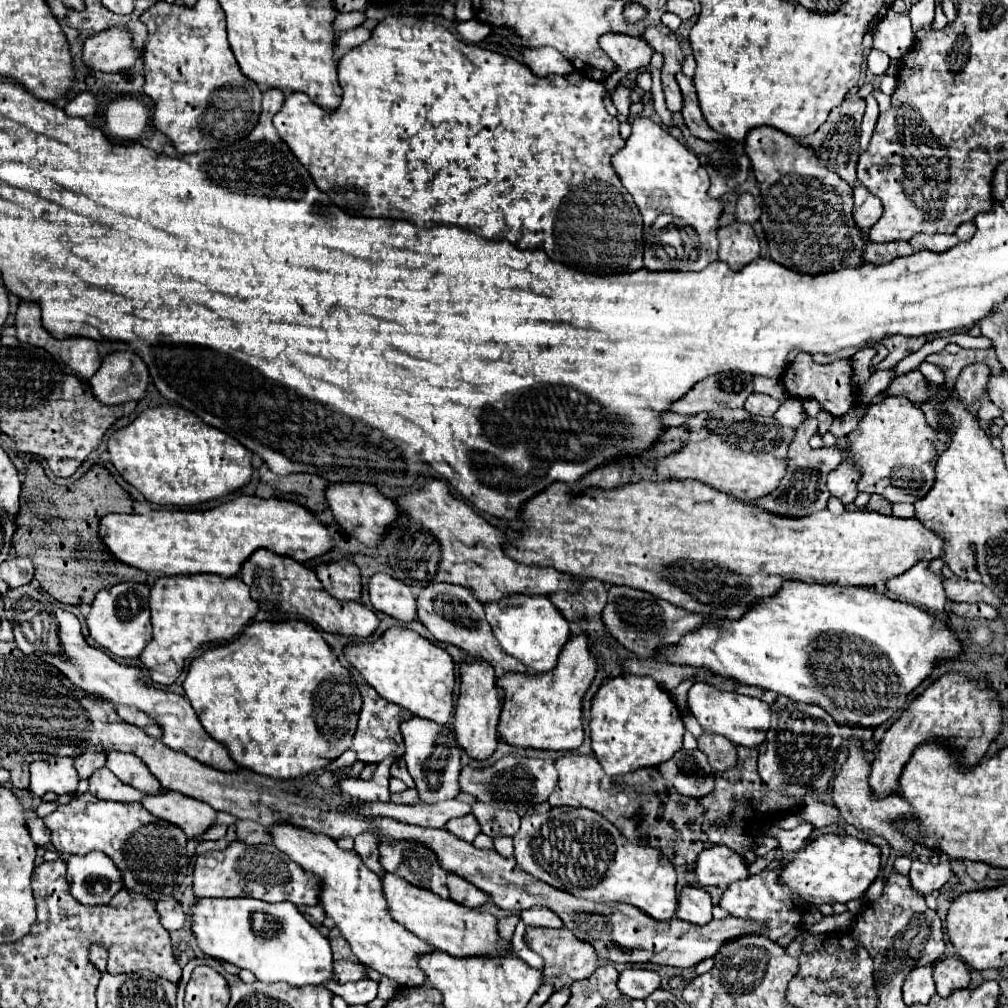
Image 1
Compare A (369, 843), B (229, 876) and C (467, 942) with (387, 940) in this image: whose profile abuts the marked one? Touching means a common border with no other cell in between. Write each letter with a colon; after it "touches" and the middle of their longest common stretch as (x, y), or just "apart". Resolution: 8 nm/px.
A: touches (365, 864)
B: touches (300, 866)
C: touches (397, 921)

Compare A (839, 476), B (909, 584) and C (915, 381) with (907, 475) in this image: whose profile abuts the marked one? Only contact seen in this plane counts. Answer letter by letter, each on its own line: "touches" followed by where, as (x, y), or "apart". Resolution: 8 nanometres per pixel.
A: touches (858, 468)
B: apart
C: touches (906, 398)

